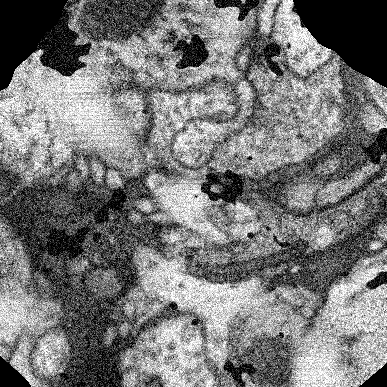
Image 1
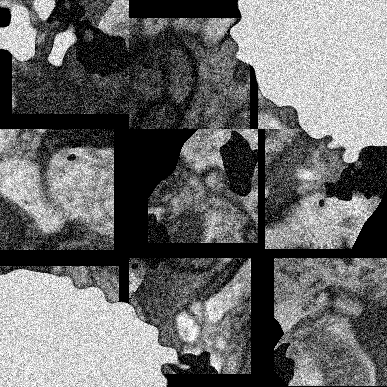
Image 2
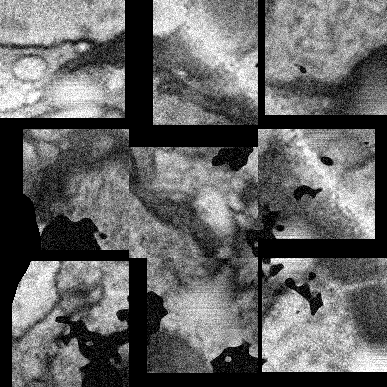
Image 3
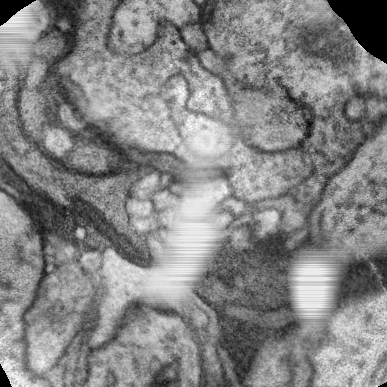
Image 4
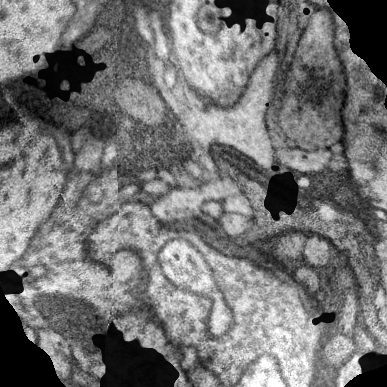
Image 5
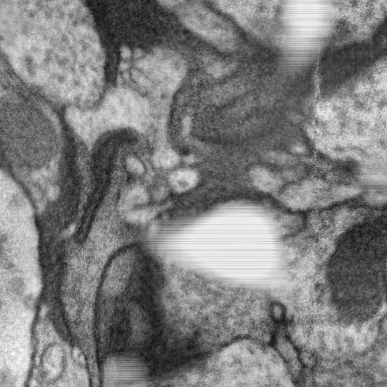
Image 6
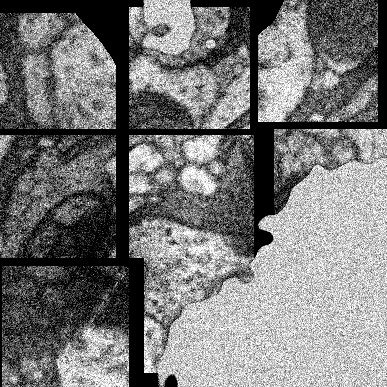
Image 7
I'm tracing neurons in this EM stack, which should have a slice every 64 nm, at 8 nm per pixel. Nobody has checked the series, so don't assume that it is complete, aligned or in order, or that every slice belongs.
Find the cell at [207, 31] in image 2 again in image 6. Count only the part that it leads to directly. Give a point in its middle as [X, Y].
[135, 193]

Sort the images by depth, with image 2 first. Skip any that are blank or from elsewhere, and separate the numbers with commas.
2, 7, 6, 3, 1, 5, 4

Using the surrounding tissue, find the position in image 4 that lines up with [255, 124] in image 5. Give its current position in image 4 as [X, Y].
[115, 287]

